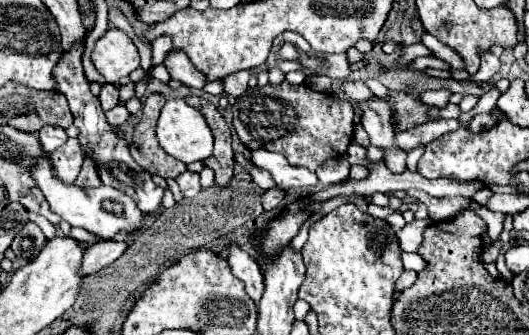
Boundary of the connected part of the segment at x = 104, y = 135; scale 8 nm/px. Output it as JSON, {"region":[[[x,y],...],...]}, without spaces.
{"region":[[[83,46],[81,48],[73,48],[73,52],[63,52],[61,64],[57,64],[57,92],[65,94],[69,108],[75,116],[75,126],[79,128],[79,142],[83,146],[83,150],[91,150],[97,164],[99,164],[99,172],[101,172],[101,182],[107,186],[113,186],[125,194],[129,194],[135,204],[139,206],[139,210],[147,216],[147,214],[155,214],[161,208],[161,198],[163,198],[163,188],[157,186],[151,180],[151,174],[145,172],[129,154],[129,146],[125,140],[119,140],[105,118],[105,112],[101,108],[101,102],[97,96],[91,94],[89,90],[89,82],[83,74],[83,66],[81,66],[81,54],[83,54]]]}

